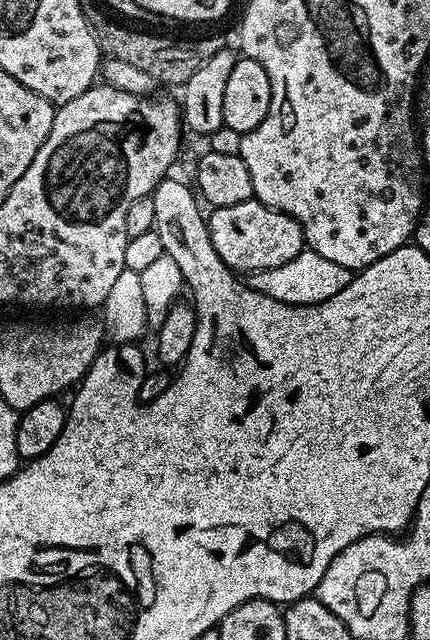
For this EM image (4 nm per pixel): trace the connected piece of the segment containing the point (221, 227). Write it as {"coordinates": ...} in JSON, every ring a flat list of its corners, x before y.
{"coordinates":[[251,198,236,202,236,206,214,208,211,213,208,223,212,246,227,268,235,273,253,274,266,268,284,266,284,262,292,262,296,254,304,251,306,239,301,226,288,214,264,206,259,200]]}

